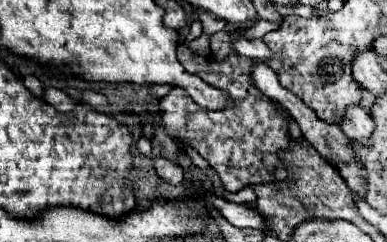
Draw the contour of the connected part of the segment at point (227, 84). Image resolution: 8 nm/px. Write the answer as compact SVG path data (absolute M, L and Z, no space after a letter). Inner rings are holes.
M188 45L178 47L178 61L184 65L188 73L198 75L206 83L220 87L234 99L234 107L224 111L204 111L198 109L196 103L181 87L172 87L166 97L160 99L160 115L166 133L182 143L188 143L196 149L210 167L218 173L222 185L230 193L238 193L246 185L262 185L282 181L288 177L278 153L288 149L290 145L290 127L288 115L282 113L284 107L280 103L270 101L260 89L250 81L252 59L240 55L228 55L222 61L214 57L200 57L192 55ZM250 81L250 83L242 83Z

